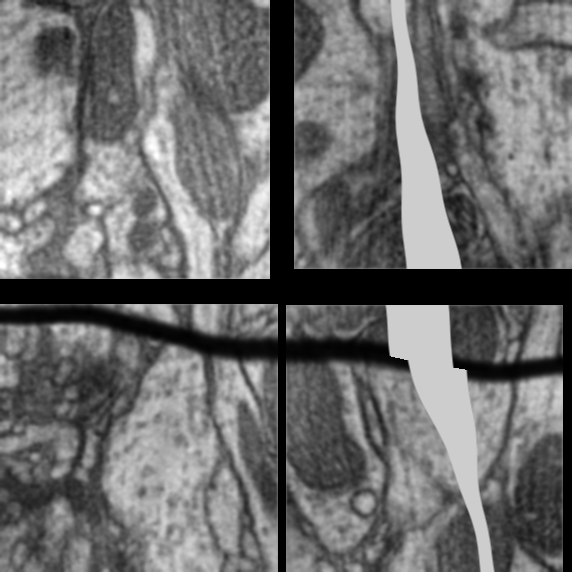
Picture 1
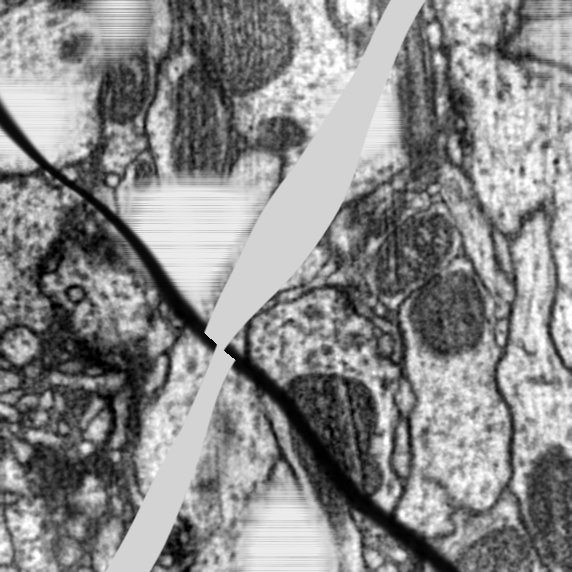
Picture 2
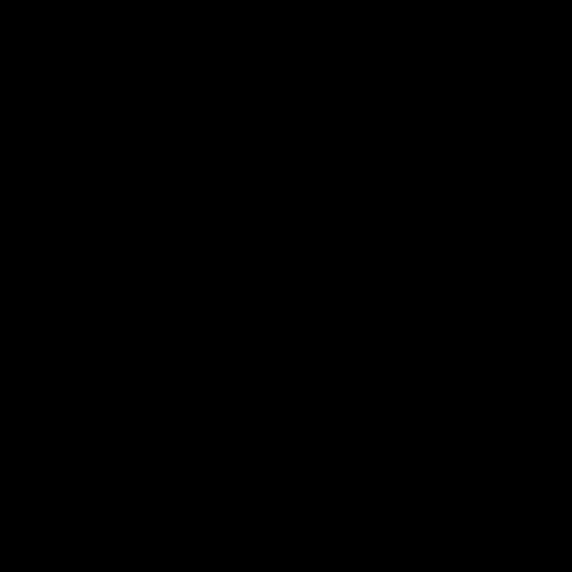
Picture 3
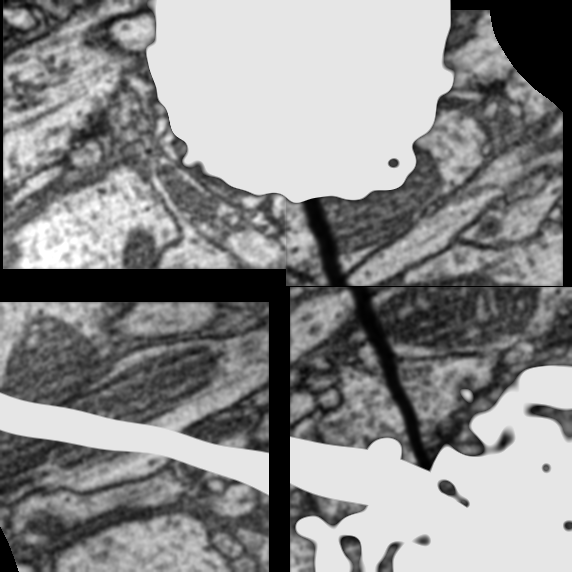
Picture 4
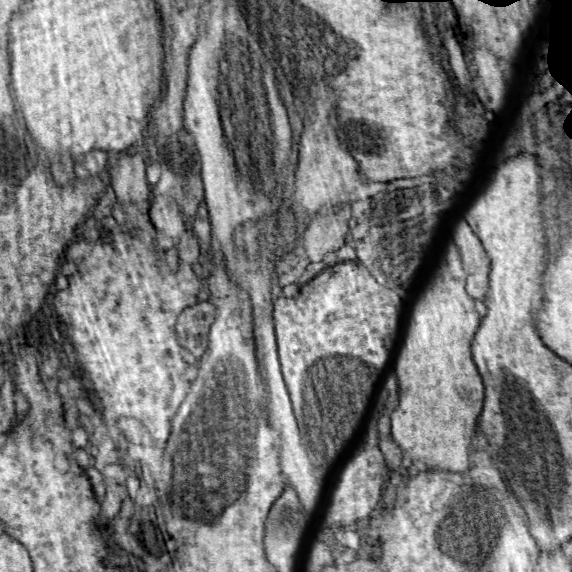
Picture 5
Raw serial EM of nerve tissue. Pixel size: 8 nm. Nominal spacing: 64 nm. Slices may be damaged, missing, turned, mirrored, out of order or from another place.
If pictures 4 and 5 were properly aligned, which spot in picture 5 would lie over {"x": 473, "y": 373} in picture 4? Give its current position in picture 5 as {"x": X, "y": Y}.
{"x": 146, "y": 443}

